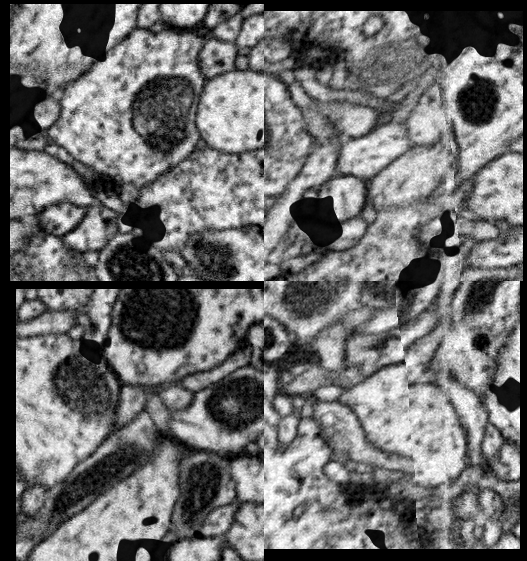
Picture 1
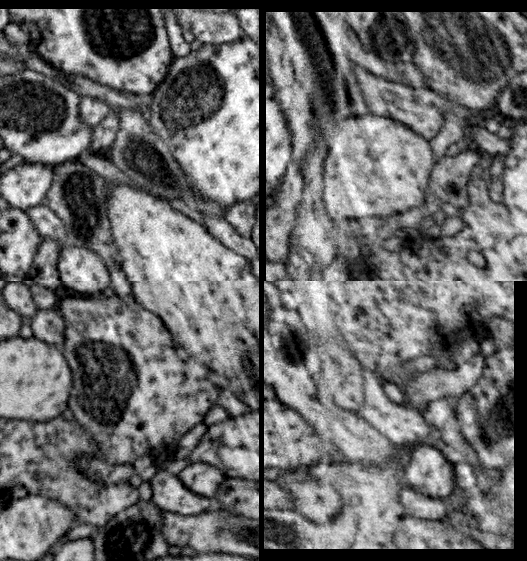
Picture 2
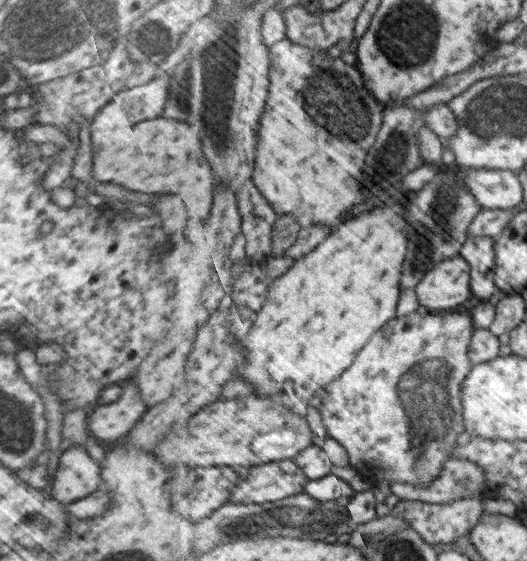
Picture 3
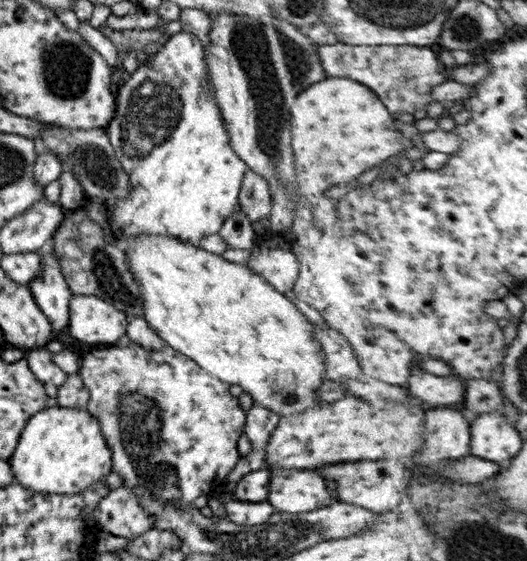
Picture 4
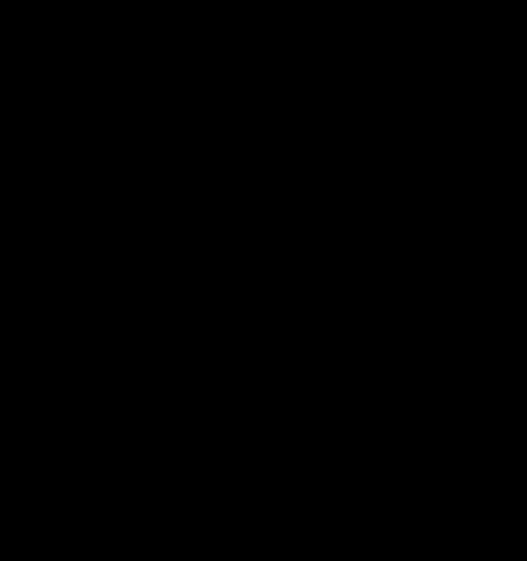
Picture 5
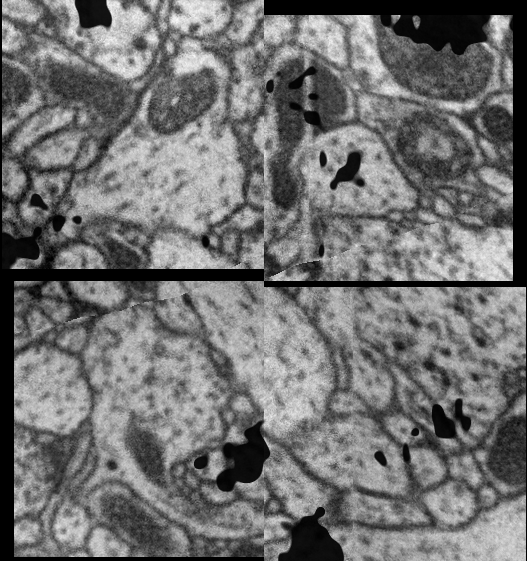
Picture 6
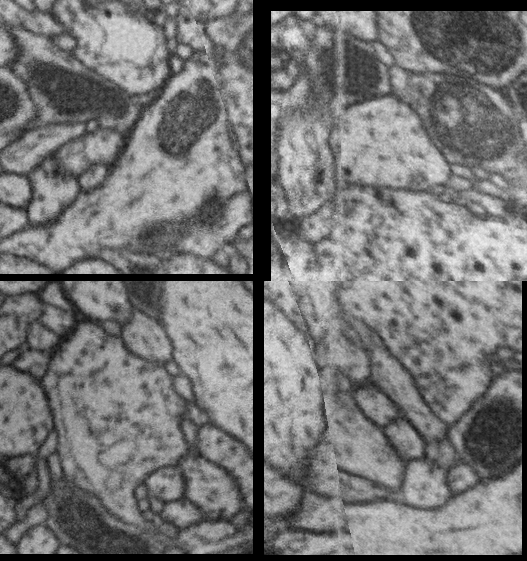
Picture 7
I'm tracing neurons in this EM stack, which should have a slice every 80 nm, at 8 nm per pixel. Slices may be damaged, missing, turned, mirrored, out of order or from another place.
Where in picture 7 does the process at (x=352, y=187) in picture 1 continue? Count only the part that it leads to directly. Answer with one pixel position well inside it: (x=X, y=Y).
(x=427, y=484)

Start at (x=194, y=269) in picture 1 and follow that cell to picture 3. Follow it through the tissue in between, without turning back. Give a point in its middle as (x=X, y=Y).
(x=505, y=543)

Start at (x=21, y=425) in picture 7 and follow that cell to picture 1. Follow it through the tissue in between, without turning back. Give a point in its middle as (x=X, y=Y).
(x=240, y=112)

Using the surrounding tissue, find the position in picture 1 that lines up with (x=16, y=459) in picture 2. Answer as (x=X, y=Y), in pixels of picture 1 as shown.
(x=252, y=195)

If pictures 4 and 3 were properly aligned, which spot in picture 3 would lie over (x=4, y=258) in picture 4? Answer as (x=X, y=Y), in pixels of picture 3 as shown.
(x=514, y=203)

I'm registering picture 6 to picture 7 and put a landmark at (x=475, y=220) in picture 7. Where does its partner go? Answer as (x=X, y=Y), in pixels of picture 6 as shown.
(x=474, y=233)

